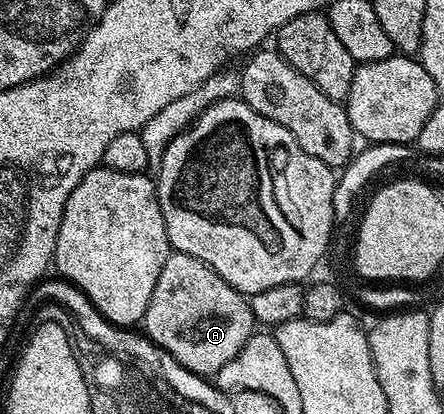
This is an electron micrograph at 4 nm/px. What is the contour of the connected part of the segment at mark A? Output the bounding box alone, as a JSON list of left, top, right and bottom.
[141,251,256,377]

